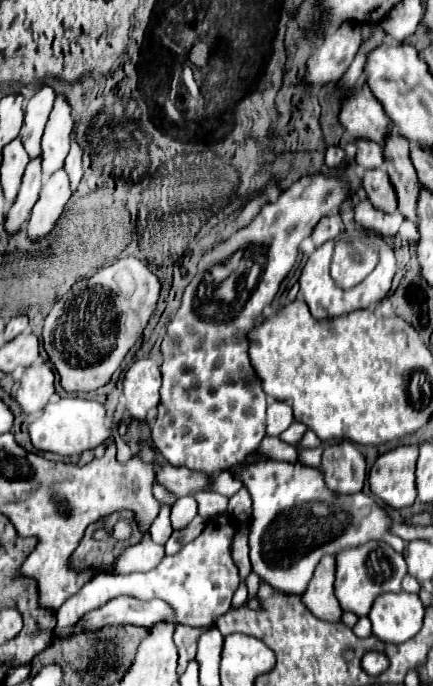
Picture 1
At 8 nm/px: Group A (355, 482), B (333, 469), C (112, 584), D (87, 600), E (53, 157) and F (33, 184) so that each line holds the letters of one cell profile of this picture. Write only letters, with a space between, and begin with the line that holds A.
A B
C D
E
F

